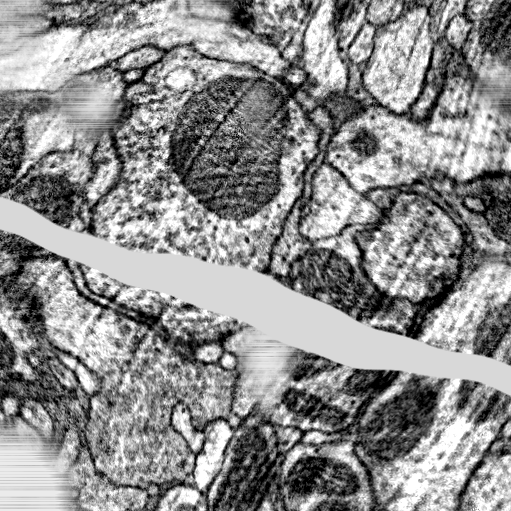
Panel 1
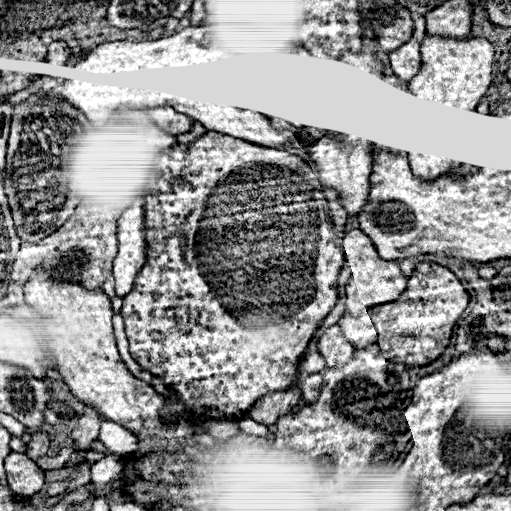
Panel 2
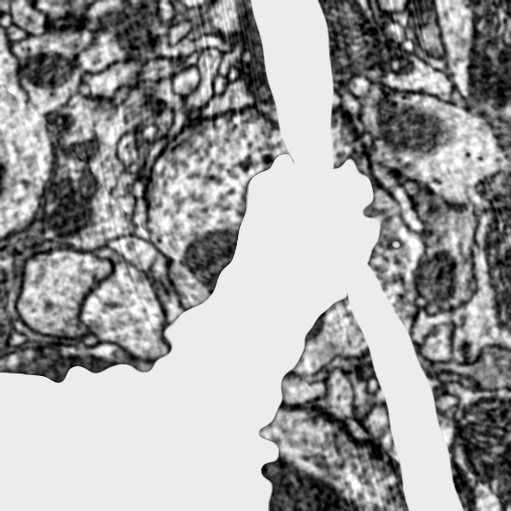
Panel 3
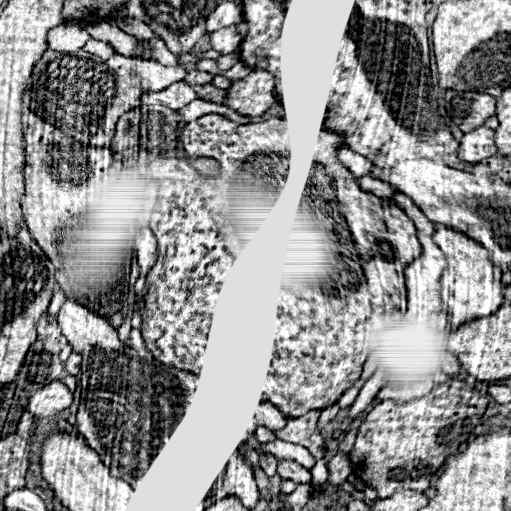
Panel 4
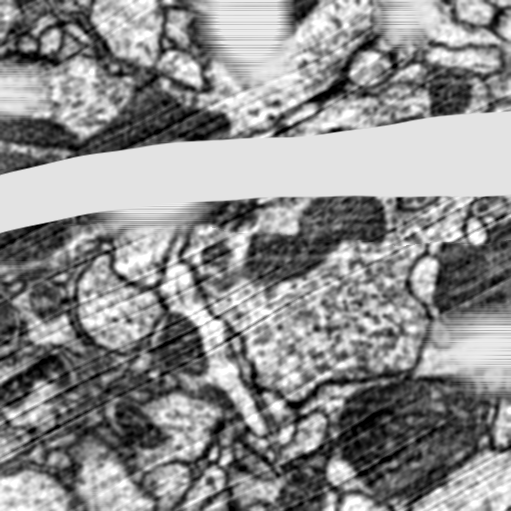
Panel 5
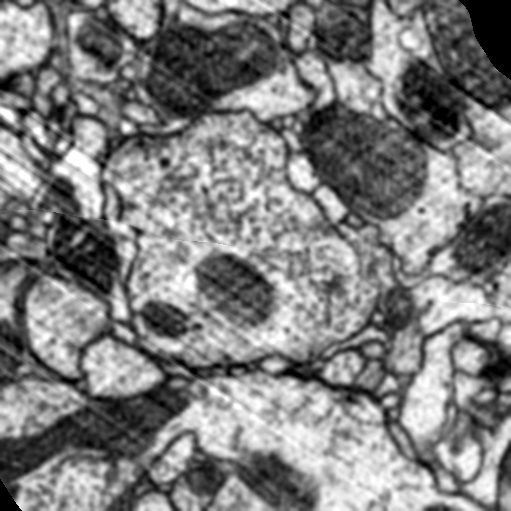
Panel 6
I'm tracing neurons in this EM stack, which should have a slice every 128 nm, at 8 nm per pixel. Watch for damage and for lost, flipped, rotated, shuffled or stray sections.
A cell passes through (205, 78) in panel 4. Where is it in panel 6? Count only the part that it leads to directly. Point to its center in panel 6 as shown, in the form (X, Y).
(377, 351)

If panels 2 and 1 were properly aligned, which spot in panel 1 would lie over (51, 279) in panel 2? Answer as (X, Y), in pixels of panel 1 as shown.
(1, 241)

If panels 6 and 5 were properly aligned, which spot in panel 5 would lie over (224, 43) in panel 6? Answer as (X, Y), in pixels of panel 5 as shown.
(428, 433)

